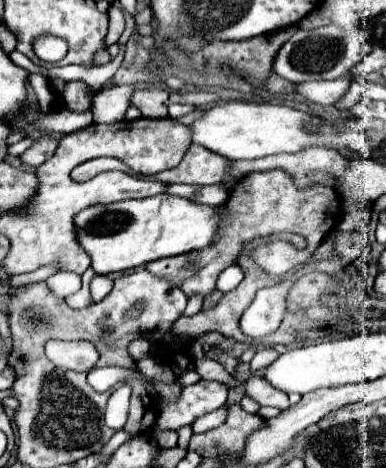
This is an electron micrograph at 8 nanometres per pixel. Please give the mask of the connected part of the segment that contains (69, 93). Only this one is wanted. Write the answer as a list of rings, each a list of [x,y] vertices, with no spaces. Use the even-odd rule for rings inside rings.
[[[66,83],[62,99],[70,111],[88,111],[92,105],[92,93],[86,83]]]

